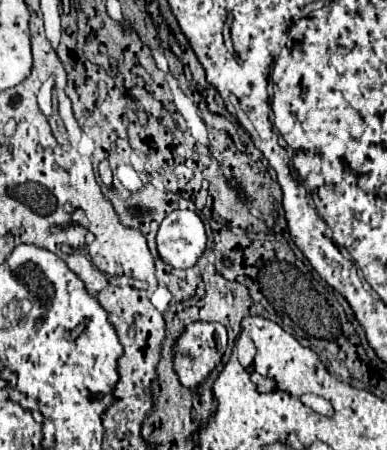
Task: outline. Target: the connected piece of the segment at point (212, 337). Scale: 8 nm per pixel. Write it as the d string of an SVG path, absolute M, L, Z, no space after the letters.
M195 322L185 328L175 346L175 372L181 384L197 390L227 350L227 330L217 322Z

